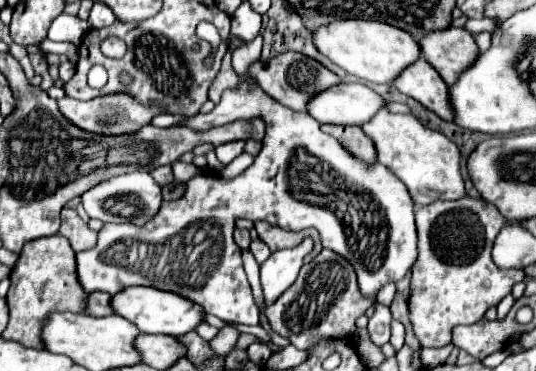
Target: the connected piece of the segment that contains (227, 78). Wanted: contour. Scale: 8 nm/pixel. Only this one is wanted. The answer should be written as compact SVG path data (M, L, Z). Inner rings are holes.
M232 38L231 43L228 46L228 50L222 60L221 69L214 79L214 84L210 86L210 100L212 100L214 104L218 104L218 102L220 102L225 89L234 90L234 88L238 88L240 78L238 78L238 74L234 72L231 64L231 56L232 52L243 44L245 44L244 41Z

